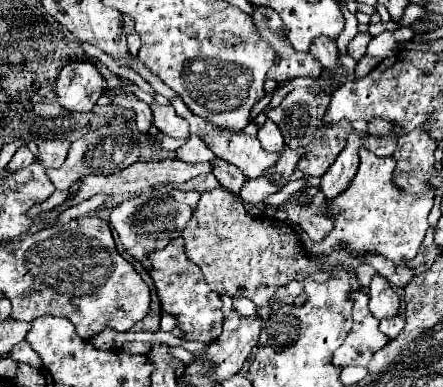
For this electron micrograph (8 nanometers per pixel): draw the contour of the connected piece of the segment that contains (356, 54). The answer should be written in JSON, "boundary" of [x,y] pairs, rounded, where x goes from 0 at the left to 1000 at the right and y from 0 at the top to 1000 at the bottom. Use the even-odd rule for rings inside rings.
{"boundary":[[[806,85],[801,101],[797,101],[797,106],[788,111],[788,121],[783,121],[783,137],[788,137],[801,158],[819,152],[824,137],[828,137],[828,116],[833,116],[837,101],[842,101],[842,96],[837,96],[833,85]]]}

